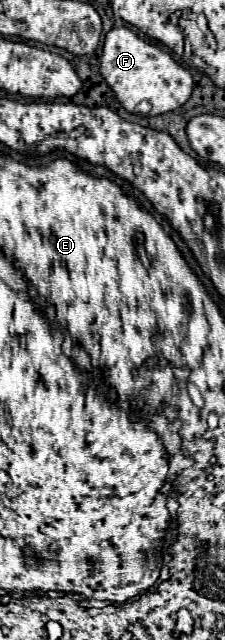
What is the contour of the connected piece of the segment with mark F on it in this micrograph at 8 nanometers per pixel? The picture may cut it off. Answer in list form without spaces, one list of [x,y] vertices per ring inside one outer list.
[[[126,26],[112,28],[106,34],[100,58],[100,72],[128,112],[134,112],[138,102],[148,100],[152,104],[150,116],[160,116],[180,108],[190,98],[194,88],[192,74],[186,68],[182,68],[170,54],[142,40],[134,30]]]

